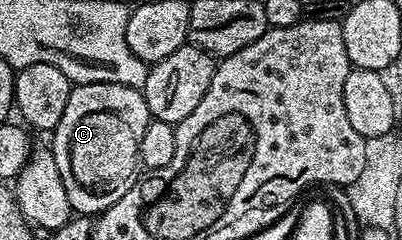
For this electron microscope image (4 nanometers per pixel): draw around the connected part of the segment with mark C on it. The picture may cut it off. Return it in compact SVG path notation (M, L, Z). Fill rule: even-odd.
M113 82L73 85L70 100L66 100L66 112L62 112L62 120L58 120L56 129L51 131L50 149L54 164L58 164L58 173L62 175L66 196L70 196L70 204L77 215L103 214L110 204L122 200L122 196L136 185L141 169L140 145L149 121L148 105L141 91Z

